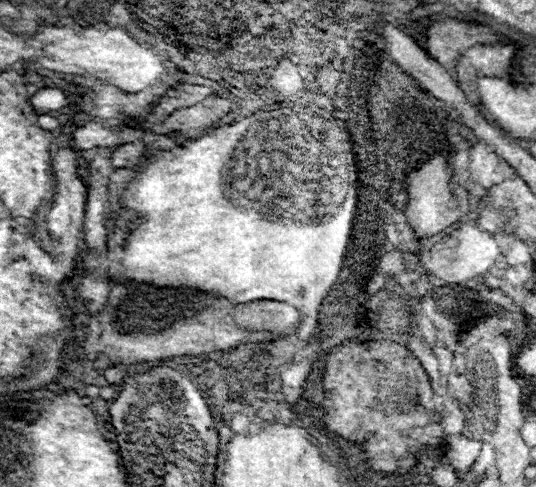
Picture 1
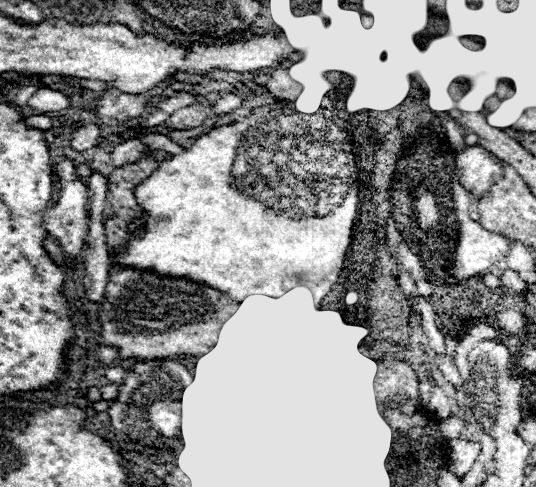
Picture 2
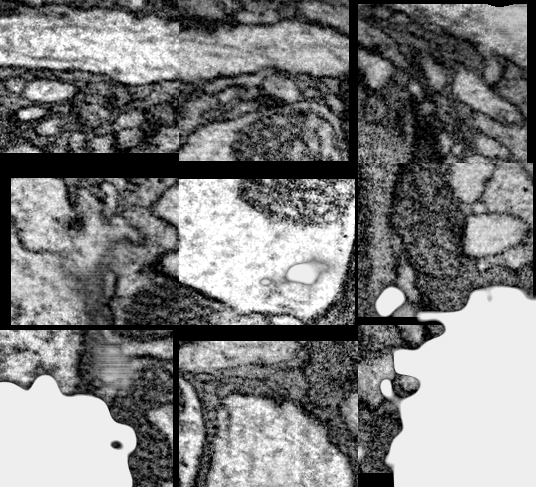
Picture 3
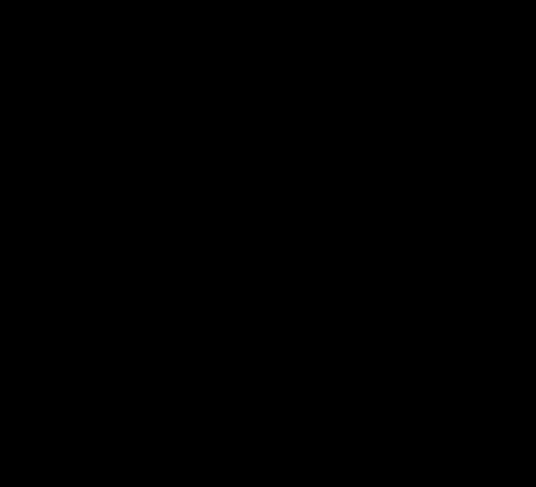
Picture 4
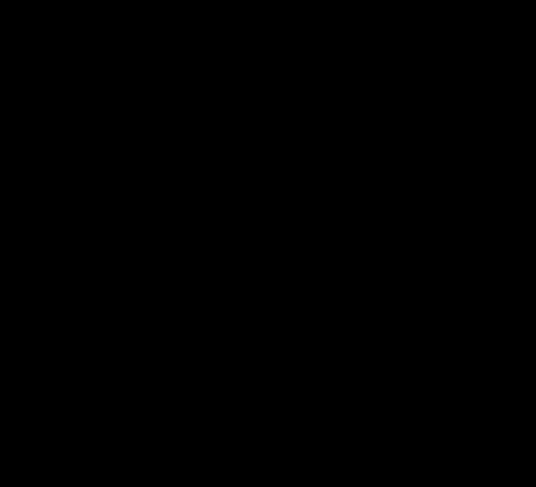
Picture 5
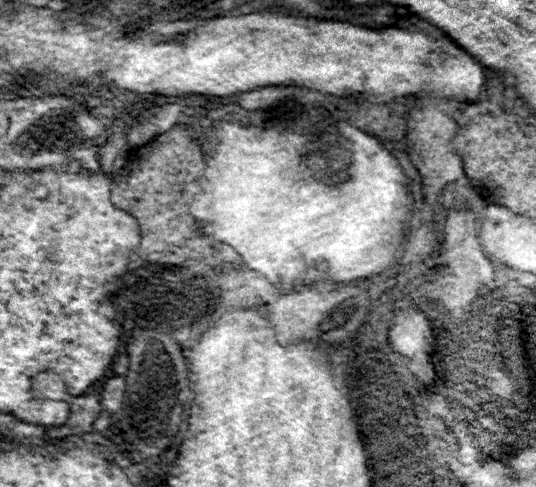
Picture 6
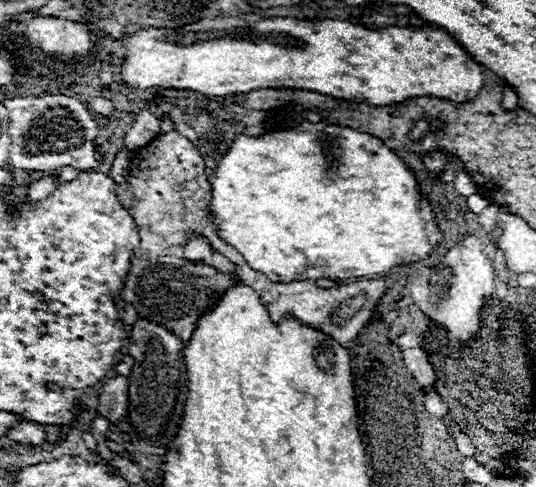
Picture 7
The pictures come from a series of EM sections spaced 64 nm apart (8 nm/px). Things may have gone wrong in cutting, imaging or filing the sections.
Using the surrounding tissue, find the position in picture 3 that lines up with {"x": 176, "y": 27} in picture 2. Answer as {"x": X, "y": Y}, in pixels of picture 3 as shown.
{"x": 175, "y": 17}

